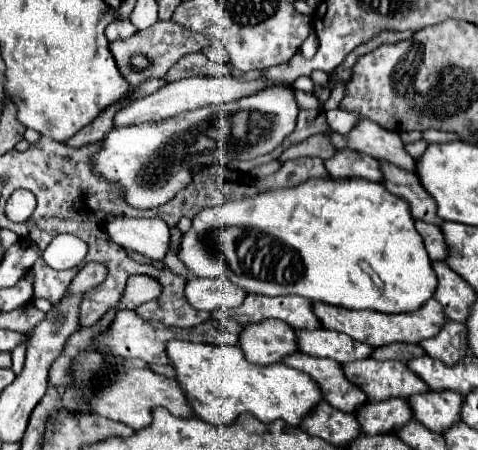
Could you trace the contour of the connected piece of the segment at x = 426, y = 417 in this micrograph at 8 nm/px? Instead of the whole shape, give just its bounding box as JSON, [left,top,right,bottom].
[408,391,462,433]

